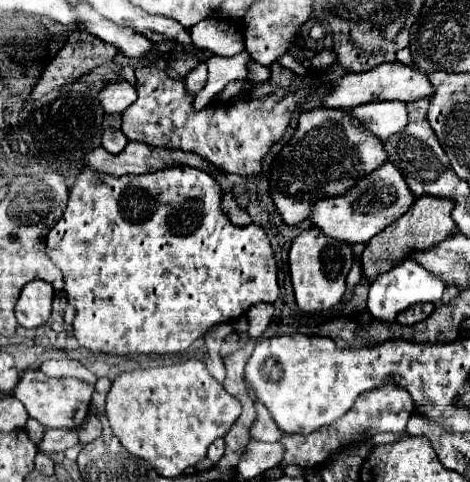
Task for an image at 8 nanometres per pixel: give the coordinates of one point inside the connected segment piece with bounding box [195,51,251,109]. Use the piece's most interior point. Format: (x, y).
(222, 70)

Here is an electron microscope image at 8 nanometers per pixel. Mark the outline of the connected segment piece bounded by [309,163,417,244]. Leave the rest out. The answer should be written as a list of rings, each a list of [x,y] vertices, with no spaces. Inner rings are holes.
[[[385,163],[371,175],[359,179],[357,185],[345,195],[319,199],[311,209],[309,219],[315,227],[323,229],[323,233],[333,239],[351,244],[365,244],[373,236],[379,235],[387,225],[395,223],[395,219],[405,215],[411,209],[411,203],[415,203],[415,199],[417,197],[413,195],[413,191],[409,191],[401,171],[393,163]]]

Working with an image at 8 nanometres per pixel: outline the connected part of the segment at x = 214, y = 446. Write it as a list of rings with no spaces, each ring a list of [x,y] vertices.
[[[215,439],[207,451],[207,457],[213,461],[213,463],[219,463],[219,459],[223,457],[223,449],[225,449],[225,443],[223,439]]]

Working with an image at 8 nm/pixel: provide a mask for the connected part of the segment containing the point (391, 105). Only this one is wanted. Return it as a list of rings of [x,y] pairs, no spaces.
[[[401,101],[367,103],[351,109],[349,113],[379,139],[387,139],[389,135],[403,131],[407,125],[407,107]]]

